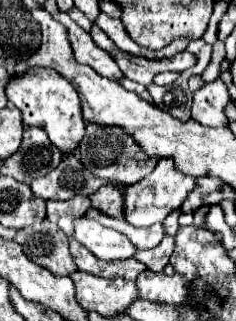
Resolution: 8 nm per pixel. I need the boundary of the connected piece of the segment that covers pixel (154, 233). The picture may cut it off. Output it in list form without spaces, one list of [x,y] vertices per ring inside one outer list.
[[[89,207],[87,209],[87,215],[85,217],[91,217],[91,219],[97,219],[109,227],[117,227],[123,235],[129,237],[129,241],[137,247],[137,249],[147,249],[147,247],[155,247],[161,239],[163,239],[163,227],[157,223],[157,225],[151,225],[151,227],[145,227],[145,229],[139,229],[139,227],[133,227],[125,221],[117,221],[117,219],[111,219],[111,217],[105,217],[101,211]]]

